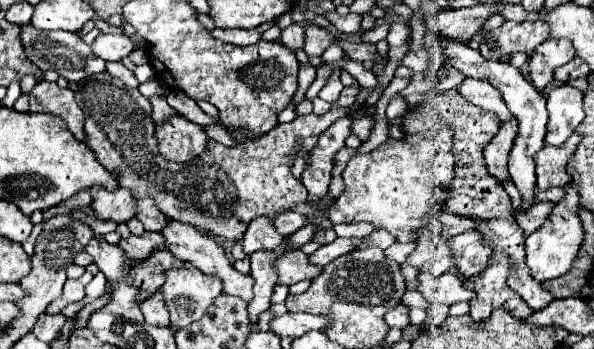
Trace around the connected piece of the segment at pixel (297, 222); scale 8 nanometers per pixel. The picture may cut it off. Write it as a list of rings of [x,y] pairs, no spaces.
[[[283,212],[283,214],[275,216],[275,230],[279,230],[279,234],[283,234],[283,236],[293,234],[295,230],[303,228],[305,224],[307,224],[307,218],[301,214],[295,214],[295,212]]]

